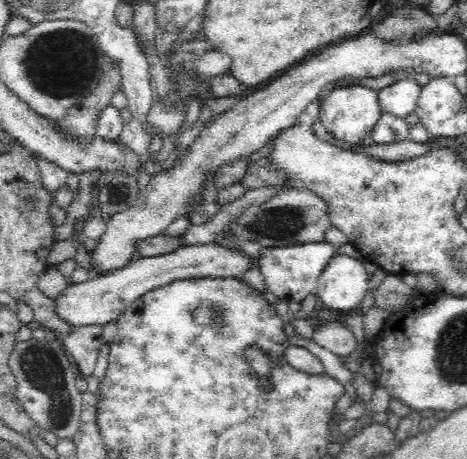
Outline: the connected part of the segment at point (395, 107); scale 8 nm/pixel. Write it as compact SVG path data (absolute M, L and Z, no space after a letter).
M409 76L378 91L382 112L394 113L405 119L415 112L423 80Z

